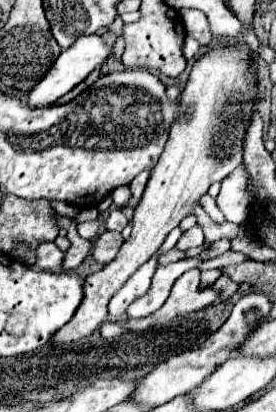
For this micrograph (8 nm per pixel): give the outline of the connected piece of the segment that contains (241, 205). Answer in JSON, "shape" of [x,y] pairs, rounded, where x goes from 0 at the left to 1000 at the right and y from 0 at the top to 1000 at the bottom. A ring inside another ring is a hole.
{"shape":[[[859,403],[808,442],[786,476],[786,500],[815,529],[844,544],[880,544],[909,524],[909,466],[902,466],[902,422],[880,403]]]}

